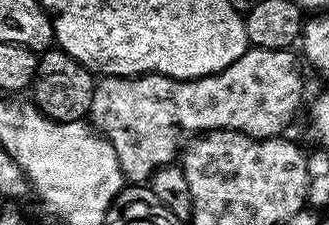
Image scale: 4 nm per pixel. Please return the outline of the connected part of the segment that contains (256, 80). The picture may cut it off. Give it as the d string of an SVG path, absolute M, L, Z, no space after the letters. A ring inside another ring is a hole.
M250 46L243 57L227 65L227 69L198 79L172 79L166 75L137 75L128 79L106 75L96 80L87 119L95 128L96 134L106 139L115 149L126 180L130 184L141 185L152 179L160 167L170 166L190 141L207 131L238 131L256 139L284 136L305 95L305 83L297 68L298 56L293 54L292 50Z

